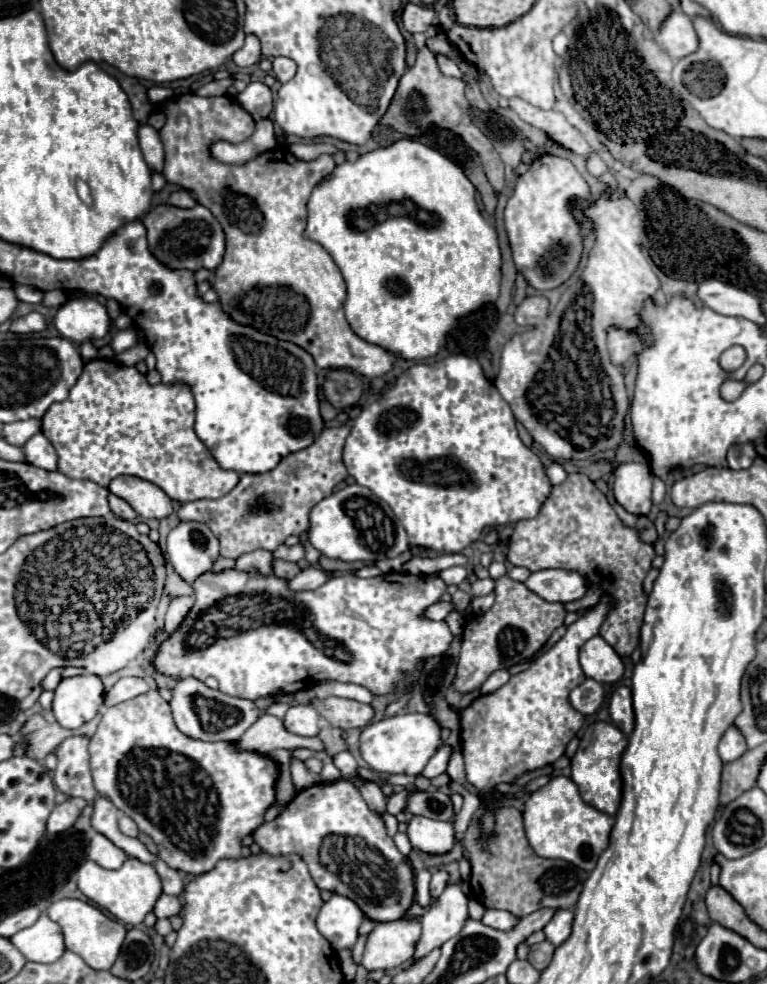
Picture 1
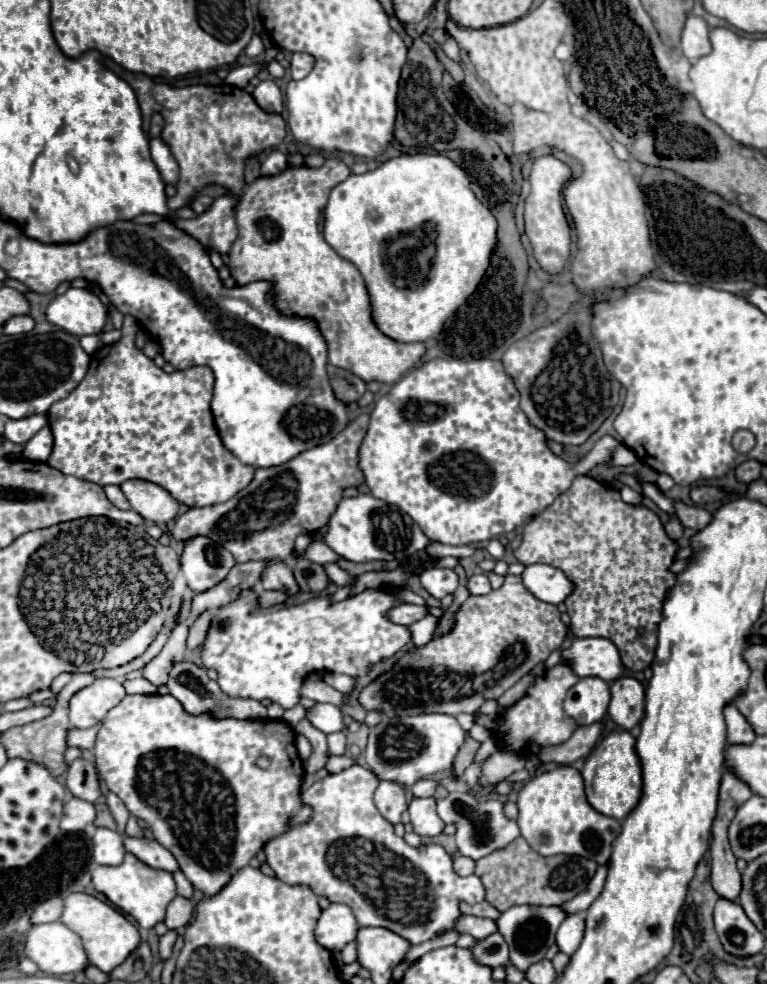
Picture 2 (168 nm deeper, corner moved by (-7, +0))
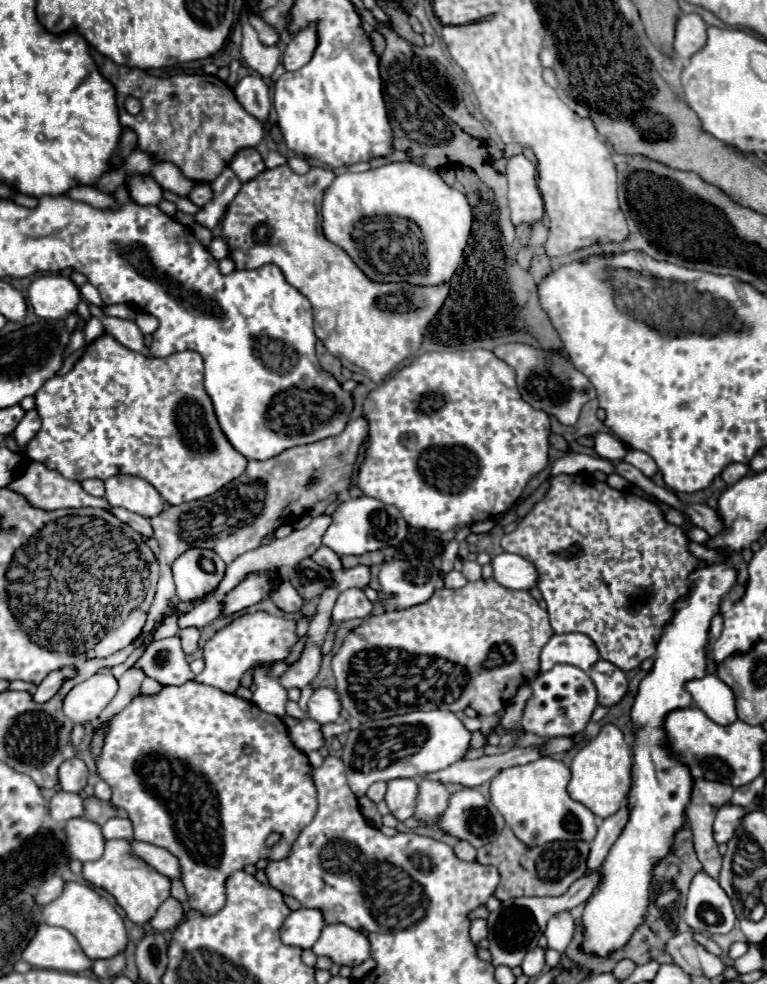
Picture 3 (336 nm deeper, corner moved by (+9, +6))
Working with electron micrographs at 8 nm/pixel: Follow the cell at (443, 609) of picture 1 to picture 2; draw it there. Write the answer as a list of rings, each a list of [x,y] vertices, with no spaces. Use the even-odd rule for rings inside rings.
[[[410,603],[396,605],[396,607],[392,607],[392,609],[386,613],[388,621],[398,623],[398,625],[412,625],[412,621],[418,621],[418,619],[422,619],[424,615],[428,615],[424,605],[410,605]]]

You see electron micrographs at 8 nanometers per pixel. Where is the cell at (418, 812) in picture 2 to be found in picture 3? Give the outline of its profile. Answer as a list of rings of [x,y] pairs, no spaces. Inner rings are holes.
[[[394,779],[388,783],[386,805],[390,807],[390,813],[398,821],[414,817],[416,793],[418,793],[418,783],[414,779]]]

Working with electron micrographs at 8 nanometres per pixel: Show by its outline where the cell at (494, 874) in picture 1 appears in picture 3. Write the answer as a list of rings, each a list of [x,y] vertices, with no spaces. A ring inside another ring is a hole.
[[[504,829],[494,843],[488,843],[478,849],[476,863],[494,865],[500,873],[500,885],[496,887],[494,897],[500,901],[512,897],[546,897],[546,895],[562,895],[576,879],[582,877],[582,869],[586,869],[586,857],[590,851],[590,843],[586,841],[554,841],[542,847],[526,847],[510,829]]]

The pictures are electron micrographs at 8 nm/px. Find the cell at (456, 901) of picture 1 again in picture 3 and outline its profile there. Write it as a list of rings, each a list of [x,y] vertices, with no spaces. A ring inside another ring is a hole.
[[[474,919],[472,923],[470,923],[470,937],[472,937],[472,941],[474,943],[478,943],[478,941],[482,941],[484,937],[486,937],[486,919]]]

